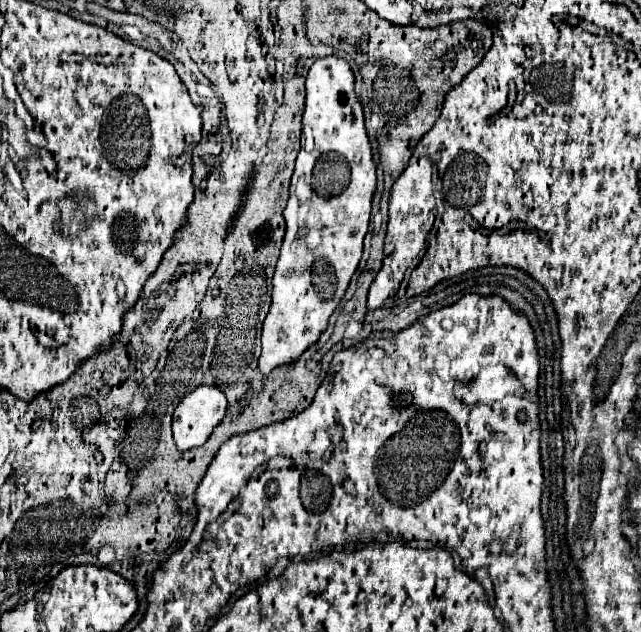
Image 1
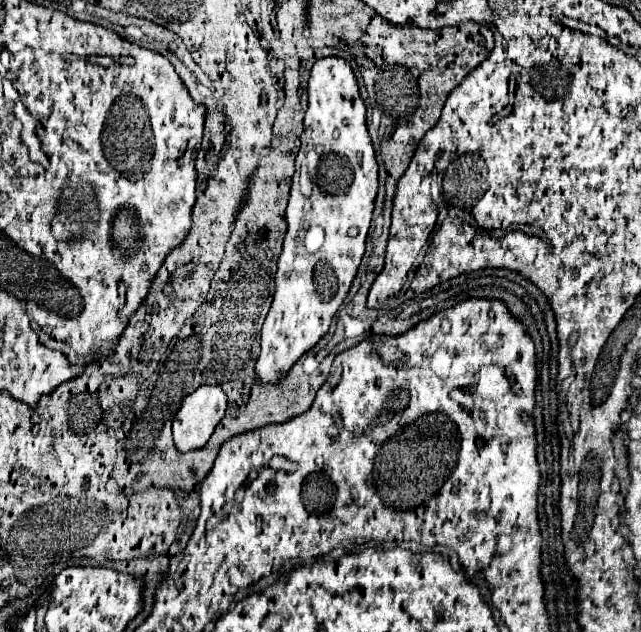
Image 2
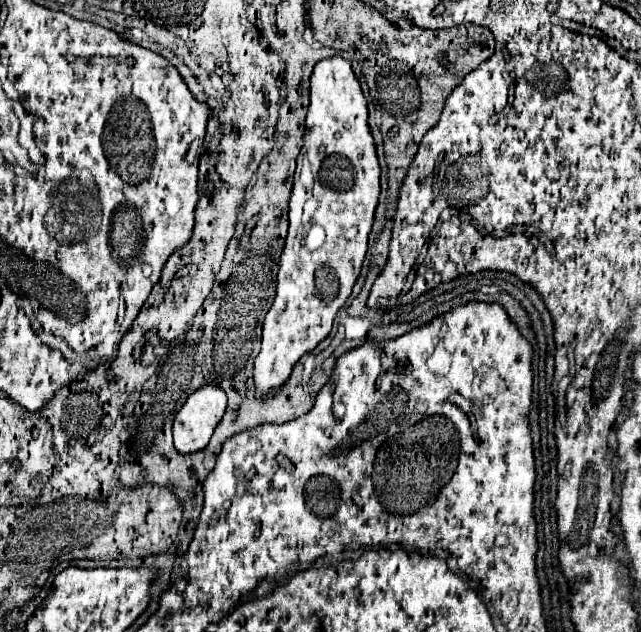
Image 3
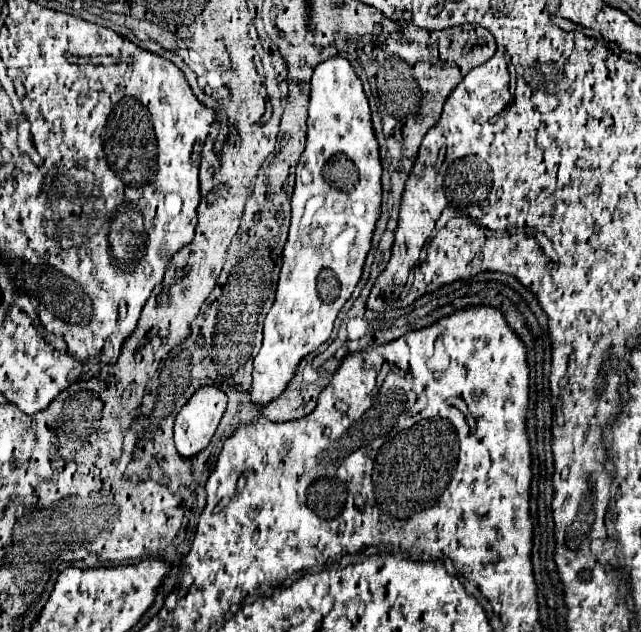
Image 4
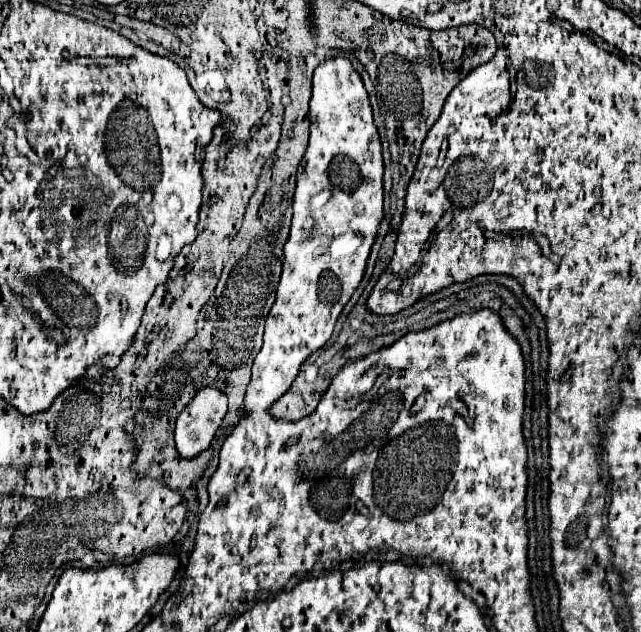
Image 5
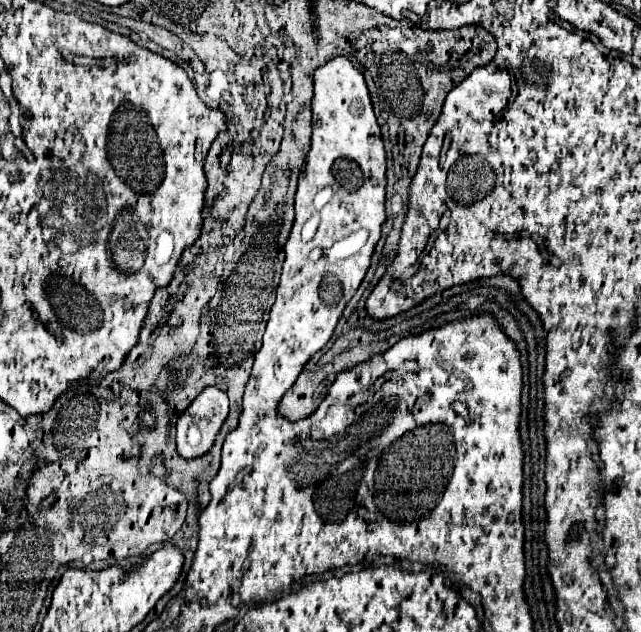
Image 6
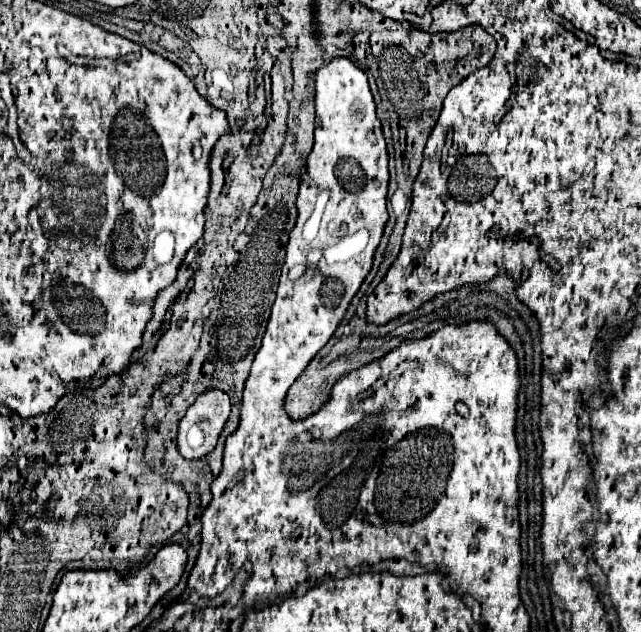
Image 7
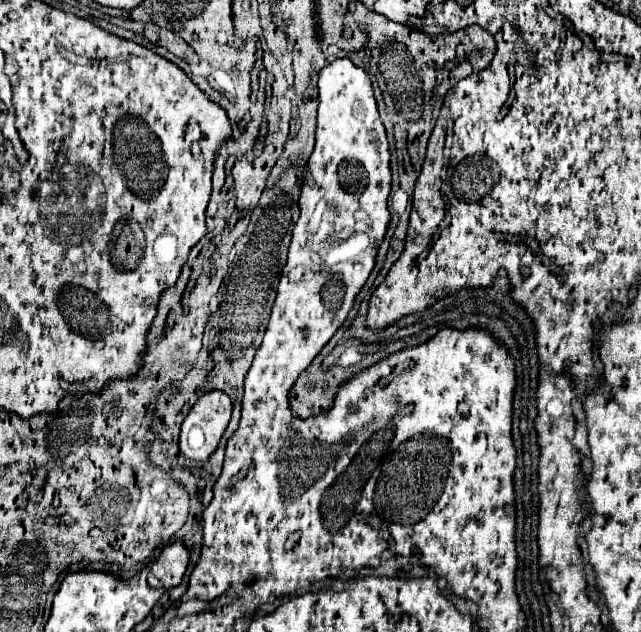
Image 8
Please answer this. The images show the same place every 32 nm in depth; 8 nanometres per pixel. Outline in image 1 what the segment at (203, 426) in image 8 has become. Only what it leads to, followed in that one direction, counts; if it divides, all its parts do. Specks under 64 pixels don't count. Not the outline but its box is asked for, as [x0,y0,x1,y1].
[172,386,226,450]

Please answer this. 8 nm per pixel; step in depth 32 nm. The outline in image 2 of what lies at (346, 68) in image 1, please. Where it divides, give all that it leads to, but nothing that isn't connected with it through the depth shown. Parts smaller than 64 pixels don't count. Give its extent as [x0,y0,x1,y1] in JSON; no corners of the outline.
[256,58,378,382]

